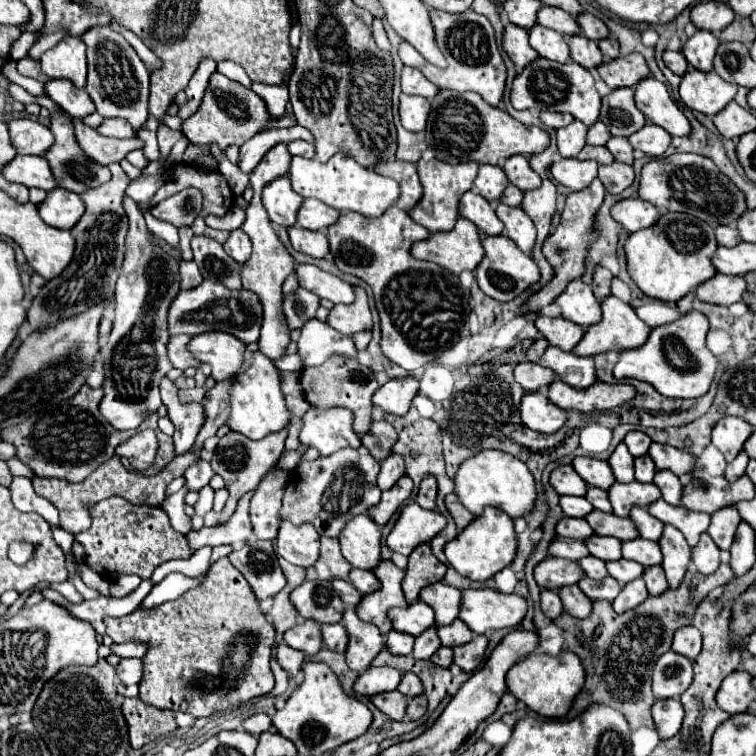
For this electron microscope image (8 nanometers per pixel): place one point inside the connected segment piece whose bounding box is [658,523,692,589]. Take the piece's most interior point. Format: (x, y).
(676, 552)

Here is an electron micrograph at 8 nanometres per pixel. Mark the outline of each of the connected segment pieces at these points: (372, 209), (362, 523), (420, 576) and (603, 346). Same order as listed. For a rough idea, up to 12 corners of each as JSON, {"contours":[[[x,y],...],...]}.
{"contours":[[[336,153],[292,157],[298,195],[378,217],[394,205],[394,179]],[[368,515],[340,533],[342,555],[360,569],[380,563],[380,529]],[[418,545],[406,567],[406,601],[422,587],[442,581],[446,565],[428,545]],[[614,295],[574,355],[640,347],[650,327]]]}

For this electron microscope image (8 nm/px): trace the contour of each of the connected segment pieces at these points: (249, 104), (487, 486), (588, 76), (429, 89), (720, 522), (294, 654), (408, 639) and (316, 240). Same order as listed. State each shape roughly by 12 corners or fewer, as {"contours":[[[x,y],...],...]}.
{"contours":[[[216,71],[182,123],[194,145],[240,147],[266,127],[266,103]],[[484,449],[456,471],[458,501],[522,517],[534,477],[514,455]],[[534,59],[516,75],[514,109],[600,113],[592,73],[574,61]],[[414,67],[402,69],[400,87],[406,95],[432,99],[438,87]],[[724,507],[710,519],[708,535],[730,549],[740,513]],[[286,643],[276,647],[276,661],[290,677],[302,669],[302,651]],[[394,630],[386,641],[388,651],[410,655],[414,637]],[[288,227],[290,243],[310,257],[326,257],[322,231]]]}

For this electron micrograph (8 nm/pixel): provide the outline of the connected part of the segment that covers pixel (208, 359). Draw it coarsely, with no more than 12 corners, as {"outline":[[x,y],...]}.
{"outline":[[230,333],[194,335],[188,351],[220,381],[240,369],[246,345]]}

